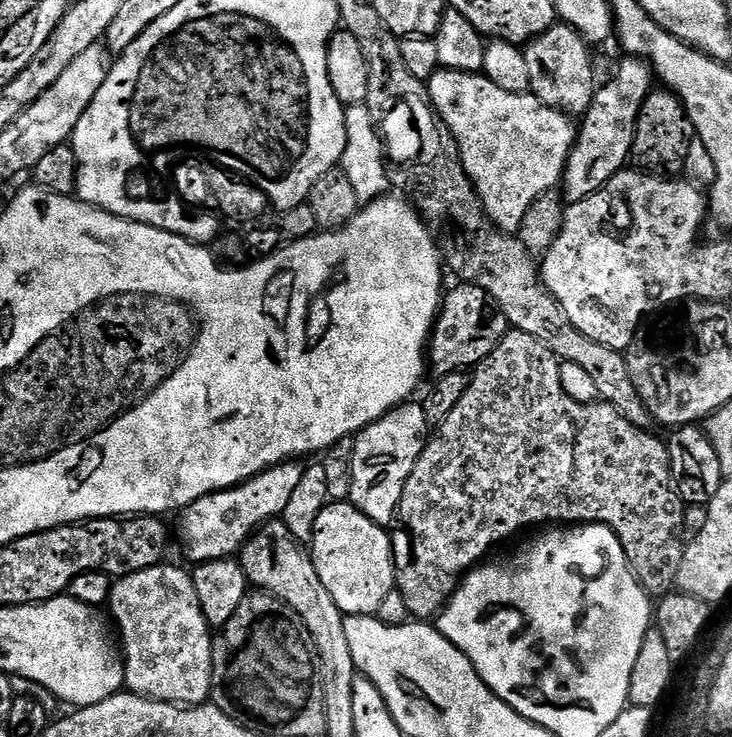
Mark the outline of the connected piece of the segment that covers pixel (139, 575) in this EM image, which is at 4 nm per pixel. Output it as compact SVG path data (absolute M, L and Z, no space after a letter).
M161 562L155 568L121 576L112 585L107 607L112 608L120 627L127 691L181 706L203 704L211 697L214 632L198 606L198 594L187 571Z

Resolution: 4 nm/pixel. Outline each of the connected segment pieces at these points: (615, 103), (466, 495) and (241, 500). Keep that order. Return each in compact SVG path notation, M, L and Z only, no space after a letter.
M624 58L616 68L616 73L608 81L597 87L590 106L585 110L582 123L576 133L576 140L568 155L564 167L562 195L568 204L582 202L582 198L590 198L614 174L625 171L632 160L634 134L638 126L638 114L642 110L644 100L654 88L654 73L647 63L640 58Z
M510 330L498 342L494 354L490 354L481 364L476 365L471 373L466 394L454 410L450 410L450 418L446 418L435 429L434 435L425 443L422 454L410 474L406 478L406 486L402 490L402 502L398 513L399 523L404 523L404 528L412 532L412 561L401 567L396 573L396 588L402 594L406 602L406 610L409 617L420 622L428 622L439 616L448 599L460 587L465 575L477 567L485 559L484 556L495 544L508 540L511 536L519 534L523 528L532 528L535 524L542 524L548 520L557 520L560 526L579 526L581 524L604 524L622 542L622 550L628 559L628 565L636 575L636 580L649 597L659 598L673 591L678 578L678 566L682 566L682 558L686 547L684 532L685 503L672 482L672 471L668 461L668 445L663 439L651 436L651 431L634 426L614 406L597 402L595 404L583 404L574 402L566 390L562 390L562 378L560 377L560 365L562 361L554 355L538 338L530 338L530 334Z
M295 459L285 460L282 464L275 464L274 467L259 472L257 476L250 477L242 484L224 488L220 492L211 492L179 509L180 521L176 528L174 524L174 536L175 539L176 536L180 539L180 544L184 547L185 558L192 560L193 565L198 565L235 557L257 528L283 517L304 469L305 465Z

